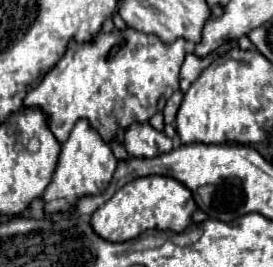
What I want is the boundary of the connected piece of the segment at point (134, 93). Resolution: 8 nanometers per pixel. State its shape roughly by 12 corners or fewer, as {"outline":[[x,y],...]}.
{"outline":[[127,30],[69,42],[25,96],[65,142],[111,142],[179,90],[187,42]]}

